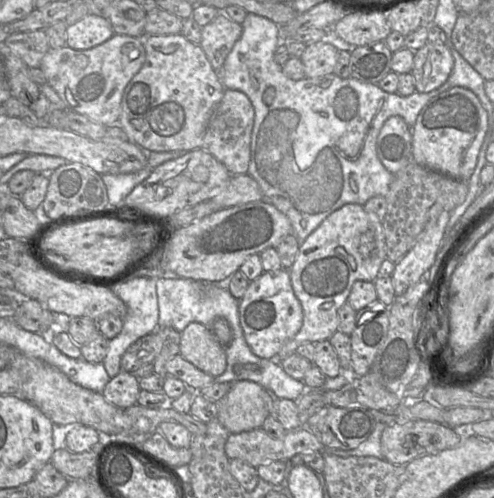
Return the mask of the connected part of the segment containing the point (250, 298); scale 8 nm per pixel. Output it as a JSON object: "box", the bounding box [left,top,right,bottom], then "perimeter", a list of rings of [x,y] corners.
{"box":[239,269,303,360],"perimeter":[[[289,269],[264,271],[249,283],[239,300],[239,321],[252,352],[260,358],[275,360],[281,348],[298,333],[303,324],[302,305],[293,291]]]}

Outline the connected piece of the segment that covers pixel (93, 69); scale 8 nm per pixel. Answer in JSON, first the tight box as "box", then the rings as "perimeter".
{"box":[39,33,145,126],"perimeter":[[[114,33],[104,43],[86,50],[75,50],[68,46],[50,48],[39,68],[47,83],[66,103],[66,109],[98,124],[110,126],[118,123],[124,89],[139,72],[145,58],[143,38]]]}

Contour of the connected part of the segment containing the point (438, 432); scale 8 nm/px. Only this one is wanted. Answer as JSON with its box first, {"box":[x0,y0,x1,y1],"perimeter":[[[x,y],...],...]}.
{"box":[381,420,461,465],"perimeter":[[[417,420],[387,425],[381,436],[382,457],[391,464],[407,465],[425,455],[457,446],[461,435],[446,424]]]}

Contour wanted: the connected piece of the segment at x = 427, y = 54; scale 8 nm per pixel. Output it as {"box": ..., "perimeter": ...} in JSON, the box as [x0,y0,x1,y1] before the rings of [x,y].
{"box":[411,42,454,93],"perimeter":[[[427,42],[414,51],[411,71],[416,91],[427,93],[446,82],[454,67],[454,58],[445,43]]]}

